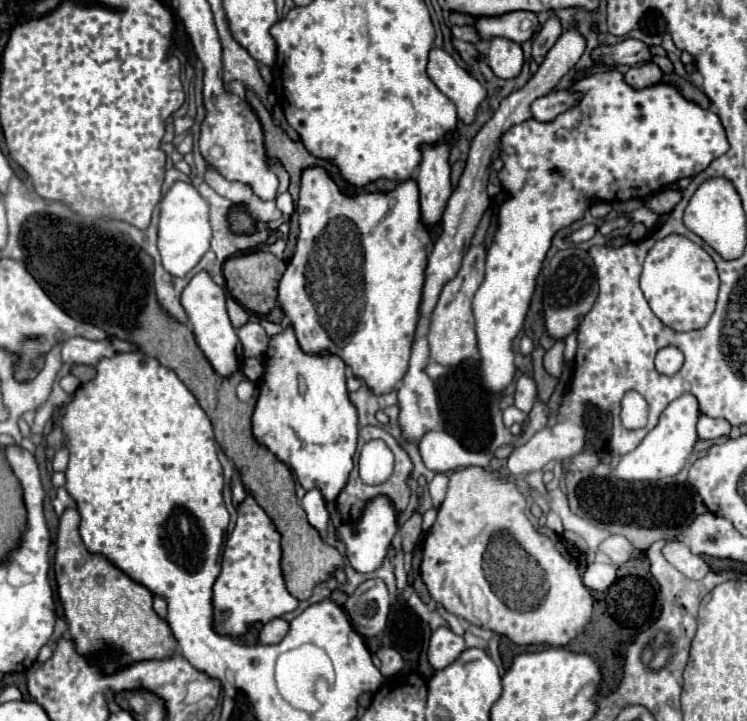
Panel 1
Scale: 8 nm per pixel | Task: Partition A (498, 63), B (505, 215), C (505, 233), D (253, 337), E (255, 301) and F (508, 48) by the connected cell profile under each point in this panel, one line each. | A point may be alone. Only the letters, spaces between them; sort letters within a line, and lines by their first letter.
A F
B C
D
E

